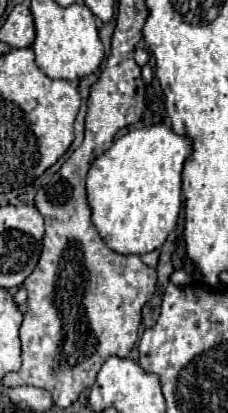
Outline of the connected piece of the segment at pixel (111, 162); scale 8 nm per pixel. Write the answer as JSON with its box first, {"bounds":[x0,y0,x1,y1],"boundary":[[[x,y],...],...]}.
{"bounds":[86,123,190,255],"boundary":[[[160,123],[128,131],[90,165],[86,193],[92,223],[112,251],[144,255],[164,245],[182,211],[182,169],[190,153],[190,141]]]}

